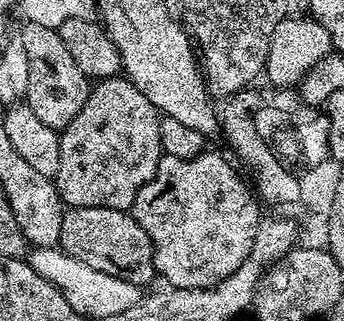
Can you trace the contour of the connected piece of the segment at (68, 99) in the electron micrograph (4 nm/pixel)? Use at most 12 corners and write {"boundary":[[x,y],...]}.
{"boundary":[[26,22],[25,104],[62,131],[85,107],[92,82],[59,30]]}

